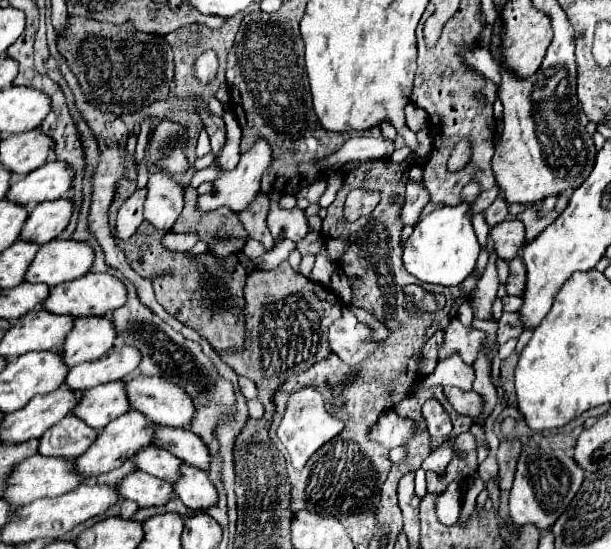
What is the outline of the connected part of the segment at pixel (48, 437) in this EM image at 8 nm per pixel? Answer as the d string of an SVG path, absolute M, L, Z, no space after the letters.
M68 415L42 435L38 453L68 459L80 457L96 441L98 435L100 435L98 429L88 427L76 415Z

